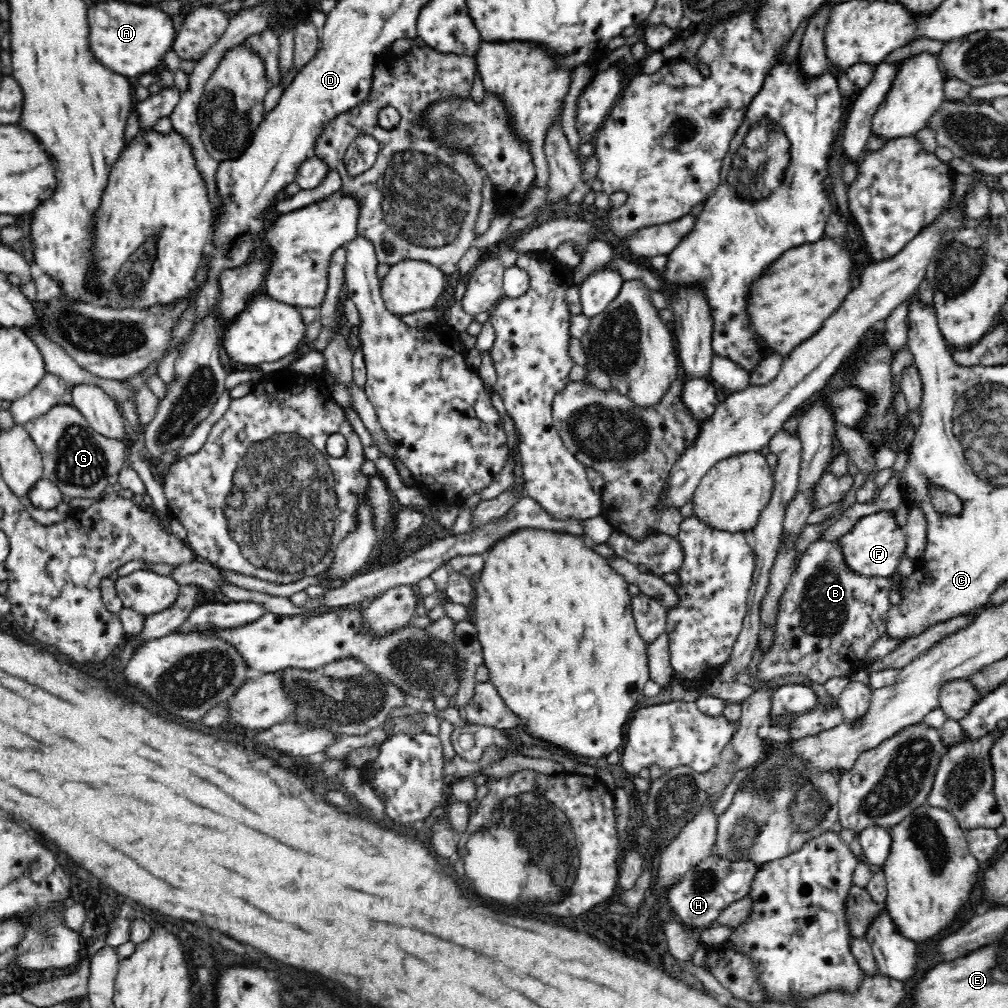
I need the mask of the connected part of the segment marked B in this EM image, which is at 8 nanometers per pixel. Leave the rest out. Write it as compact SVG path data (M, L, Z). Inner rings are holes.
M818 538L801 554L788 588L783 592L780 612L775 624L775 643L758 664L758 680L762 684L772 680L784 680L786 674L803 674L809 682L824 684L832 676L848 677L861 667L865 652L887 632L890 614L890 593L896 588L893 578L862 576L854 572L846 562L842 551L842 538L828 541Z

